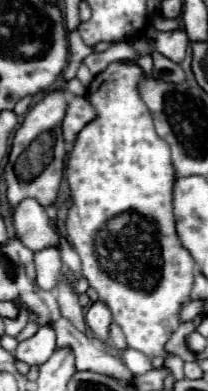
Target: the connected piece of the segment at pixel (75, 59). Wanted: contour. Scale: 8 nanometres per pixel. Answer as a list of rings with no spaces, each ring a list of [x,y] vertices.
[[[77,30],[69,33],[68,45],[70,50],[69,63],[62,74],[65,81],[69,81],[76,76],[84,58],[93,52],[92,47],[83,42]]]

